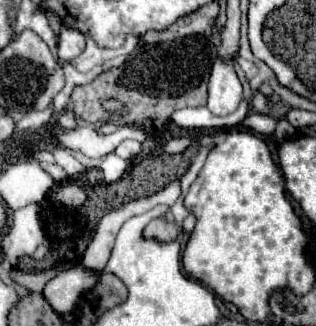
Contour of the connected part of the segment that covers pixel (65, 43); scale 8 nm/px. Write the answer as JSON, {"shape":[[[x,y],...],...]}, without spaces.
{"shape":[[[61,25],[59,51],[57,51],[59,59],[63,63],[71,63],[85,49],[85,41],[87,41],[87,37],[83,33],[77,33],[77,29],[69,29],[67,25]]]}

